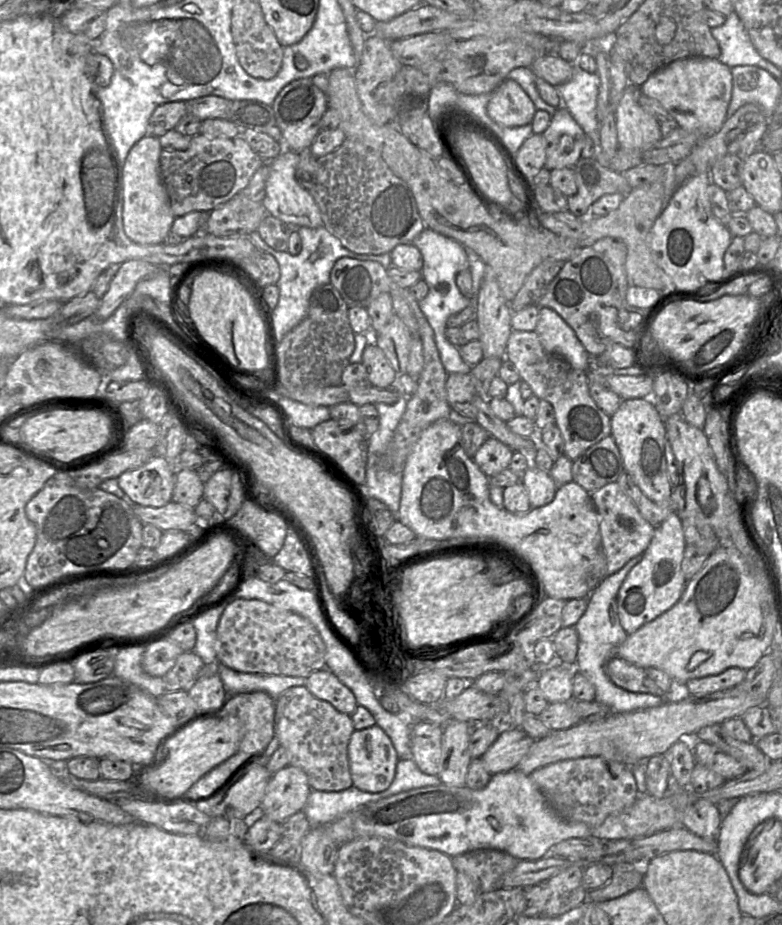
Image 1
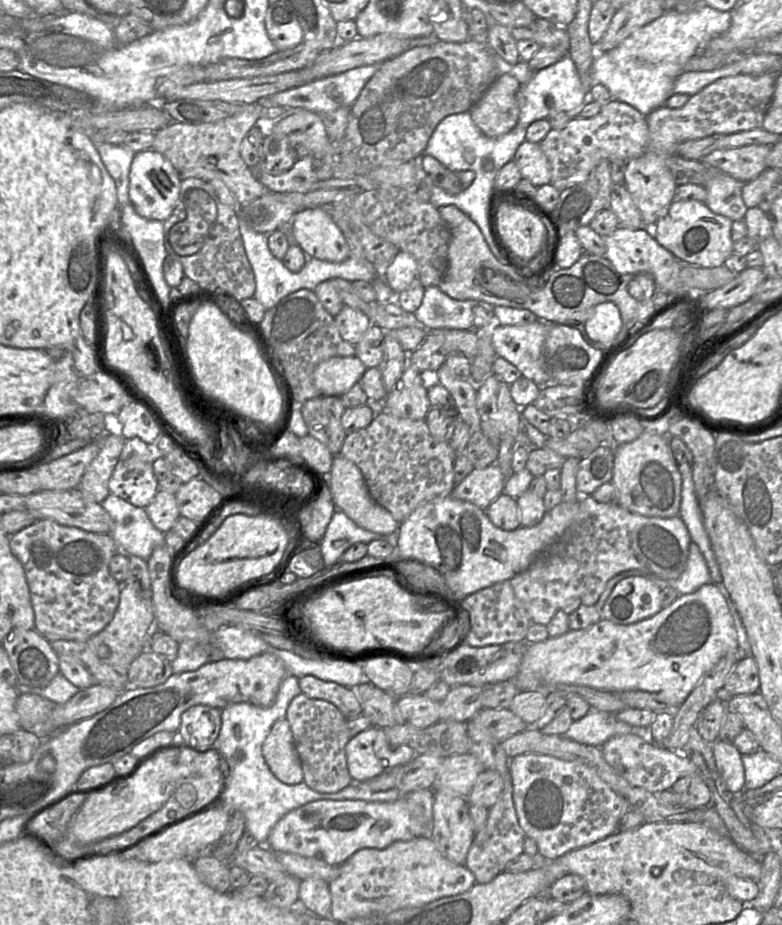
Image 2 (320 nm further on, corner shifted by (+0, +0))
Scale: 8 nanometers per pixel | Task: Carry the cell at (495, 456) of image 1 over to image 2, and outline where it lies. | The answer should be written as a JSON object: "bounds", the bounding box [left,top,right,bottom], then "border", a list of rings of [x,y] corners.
{"bounds":[451,463,506,511],"border":[[[497,463],[485,468],[474,468],[459,484],[451,496],[470,502],[486,511],[488,506],[502,494],[506,478]]]}

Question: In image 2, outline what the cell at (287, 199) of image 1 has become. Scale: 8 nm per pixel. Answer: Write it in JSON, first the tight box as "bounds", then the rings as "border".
{"bounds":[290,207,350,263],"border":[[[325,207],[297,212],[290,222],[290,237],[308,257],[339,263],[350,256],[343,233]]]}

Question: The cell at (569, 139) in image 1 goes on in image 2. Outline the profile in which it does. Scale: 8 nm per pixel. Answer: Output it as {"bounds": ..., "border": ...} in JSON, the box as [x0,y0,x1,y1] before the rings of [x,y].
{"bounds":[513,140,550,187],"border":[[[525,140],[518,147],[513,160],[520,170],[522,179],[530,181],[536,187],[550,184],[550,164],[539,143]]]}

